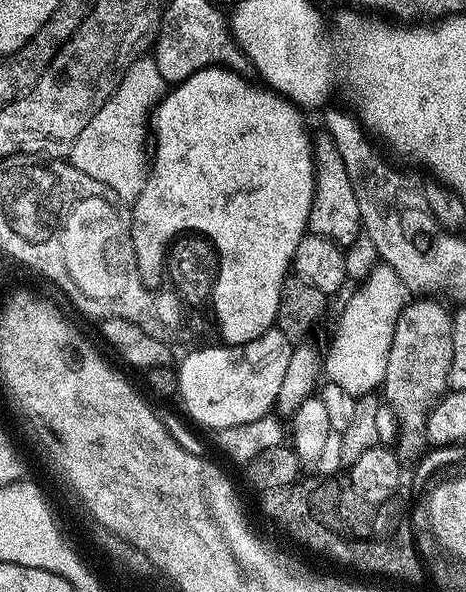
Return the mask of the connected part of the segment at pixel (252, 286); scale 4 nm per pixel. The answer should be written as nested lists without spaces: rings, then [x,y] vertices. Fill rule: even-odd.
[[[207,67],[190,77],[186,81],[175,84],[160,100],[154,112],[154,139],[156,135],[156,155],[151,156],[148,180],[142,193],[131,204],[132,236],[134,237],[134,253],[138,257],[138,273],[142,277],[145,287],[156,283],[160,279],[160,247],[164,239],[172,235],[176,227],[204,227],[204,231],[212,231],[216,235],[216,243],[220,243],[220,251],[224,251],[224,275],[220,275],[220,319],[215,324],[225,344],[244,344],[254,341],[274,327],[278,305],[280,304],[280,290],[284,288],[284,281],[290,274],[292,258],[298,249],[298,241],[308,231],[310,205],[316,188],[316,164],[312,162],[313,140],[308,139],[308,131],[304,128],[301,108],[292,100],[267,86],[255,87],[252,79],[243,79],[238,73],[227,71],[224,67]]]

